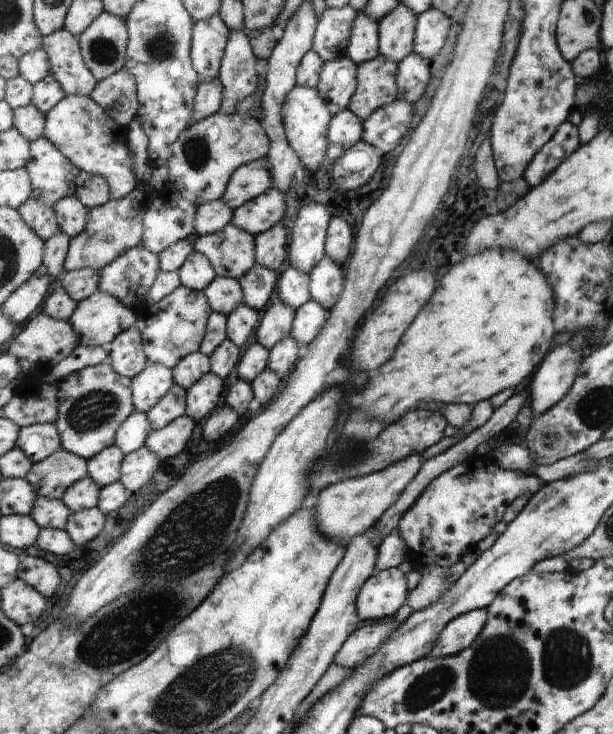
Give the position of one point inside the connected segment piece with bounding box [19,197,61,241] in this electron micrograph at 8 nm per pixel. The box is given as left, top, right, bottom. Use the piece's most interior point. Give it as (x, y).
(42, 218)

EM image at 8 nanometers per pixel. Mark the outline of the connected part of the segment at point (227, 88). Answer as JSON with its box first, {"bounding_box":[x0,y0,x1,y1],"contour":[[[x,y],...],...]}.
{"bounding_box":[217,30,257,114],"contour":[[[246,30],[230,32],[217,76],[222,85],[222,114],[236,113],[245,98],[257,93],[256,59]]]}

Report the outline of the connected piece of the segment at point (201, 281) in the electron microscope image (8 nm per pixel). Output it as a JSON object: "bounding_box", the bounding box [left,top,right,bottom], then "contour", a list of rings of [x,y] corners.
{"bounding_box":[177,250,218,291],"contour":[[[194,250],[194,254],[177,270],[181,277],[181,284],[190,290],[202,291],[218,276],[216,268],[201,252]]]}

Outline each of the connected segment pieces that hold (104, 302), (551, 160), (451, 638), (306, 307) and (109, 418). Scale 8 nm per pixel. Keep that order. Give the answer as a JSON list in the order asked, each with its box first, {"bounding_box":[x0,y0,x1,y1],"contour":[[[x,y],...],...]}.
[{"bounding_box":[69,290,138,347],"contour":[[[98,290],[80,303],[69,321],[82,345],[108,347],[137,324],[138,315],[118,297]]]},{"bounding_box":[524,122,581,188],"contour":[[[569,122],[560,124],[525,170],[524,178],[530,188],[541,185],[542,181],[581,145],[578,127]]]},{"bounding_box":[424,609,488,659],"contour":[[[474,609],[468,613],[461,614],[445,626],[436,646],[424,656],[426,659],[435,657],[447,657],[468,648],[484,632],[488,624],[488,611],[486,609]]]},{"bounding_box":[290,299,329,344],"contour":[[[312,299],[301,304],[295,310],[290,337],[298,343],[310,344],[318,336],[328,315],[329,311]]]},{"bounding_box":[56,362,136,459],"contour":[[[110,362],[85,368],[60,380],[56,394],[61,402],[57,420],[63,447],[78,456],[91,459],[117,444],[122,425],[136,412],[133,397],[133,378],[122,376]]]}]

